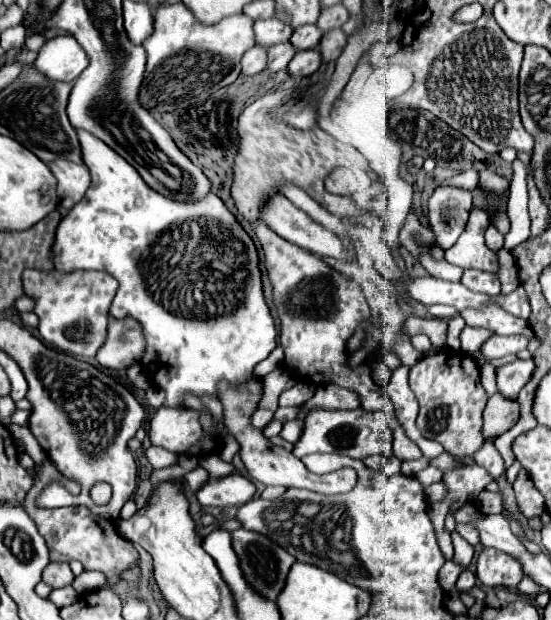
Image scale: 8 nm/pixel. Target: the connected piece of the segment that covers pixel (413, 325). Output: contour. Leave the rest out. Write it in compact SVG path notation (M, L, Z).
M411 316L407 320L407 332L413 334L427 334L431 338L431 344L437 348L445 346L447 340L447 320L441 318L415 318Z

